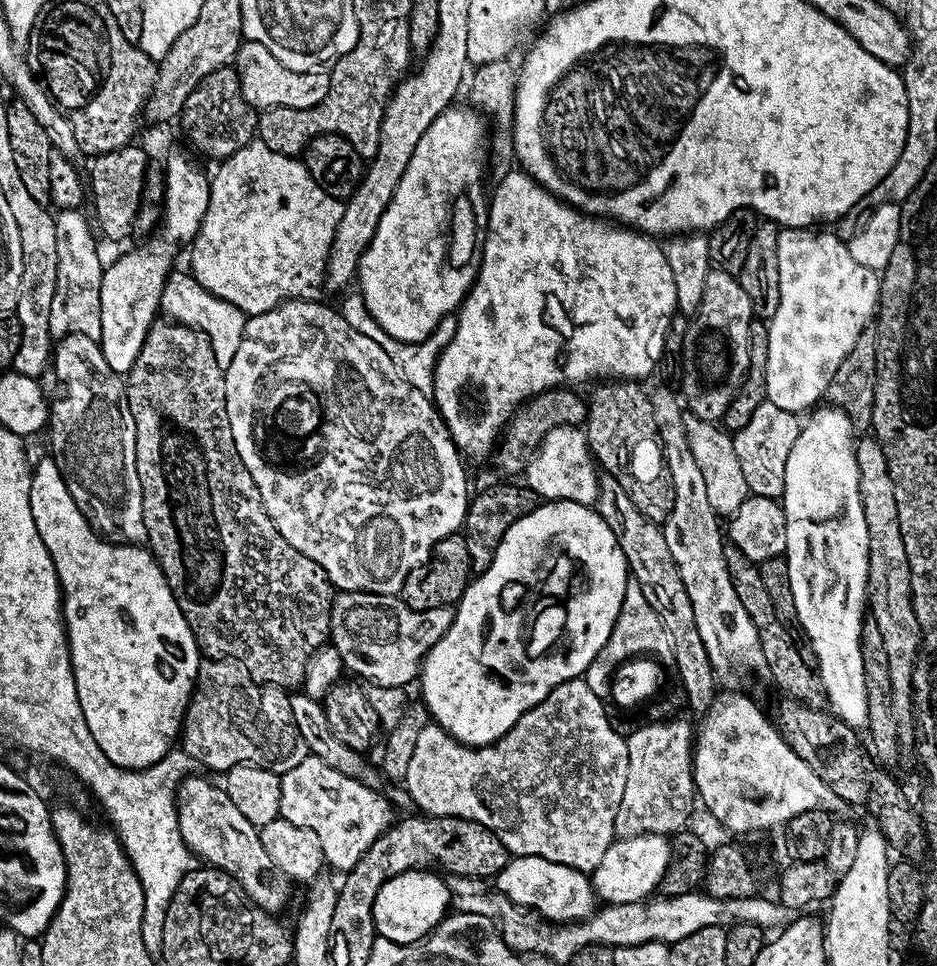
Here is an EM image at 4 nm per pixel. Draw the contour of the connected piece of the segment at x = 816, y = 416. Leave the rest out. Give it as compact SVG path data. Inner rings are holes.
M820 406L807 419L803 421L794 446L790 446L790 458L786 458L782 497L786 526L783 555L788 561L790 594L794 594L800 632L808 635L808 644L816 655L814 668L824 687L827 707L836 719L844 721L853 730L859 730L868 723L866 674L862 670L860 649L860 635L868 608L868 531L858 490L858 462L852 436L854 424L843 407Z

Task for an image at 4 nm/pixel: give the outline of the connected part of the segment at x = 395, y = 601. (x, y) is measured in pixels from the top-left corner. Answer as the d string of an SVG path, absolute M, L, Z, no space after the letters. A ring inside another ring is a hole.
M340 592L332 602L330 644L338 650L345 669L357 672L361 681L404 688L419 677L424 655L450 630L453 615L451 607L419 612L406 606L399 595Z

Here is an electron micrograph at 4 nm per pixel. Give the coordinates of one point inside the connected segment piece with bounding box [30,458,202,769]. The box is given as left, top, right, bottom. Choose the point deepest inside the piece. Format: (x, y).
(135, 660)

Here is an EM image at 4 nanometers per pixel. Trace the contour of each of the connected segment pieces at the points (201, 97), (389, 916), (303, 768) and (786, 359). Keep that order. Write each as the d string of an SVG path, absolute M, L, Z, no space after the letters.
M225 66L214 70L206 79L201 81L195 90L186 98L185 106L178 117L178 125L188 135L188 140L200 152L208 156L217 156L217 161L223 162L233 156L242 146L246 146L258 132L258 112L253 105L246 102L244 93L240 91L240 77L236 69Z
M412 869L395 875L383 883L374 898L372 917L377 935L399 944L416 944L434 932L447 917L452 900L449 883L432 870Z
M310 754L280 776L279 819L314 830L322 842L325 863L330 868L347 872L393 823L393 805L387 795L379 796L378 793L376 788L366 787Z
M780 228L778 231L780 301L778 310L772 319L767 321L766 400L774 406L782 406L782 410L797 414L807 413L825 399L827 387L834 378L834 370L842 366L842 358L850 354L854 342L858 342L858 334L862 334L862 330L873 323L880 302L878 272L862 266L850 254L847 243L835 231L820 231L824 230Z

